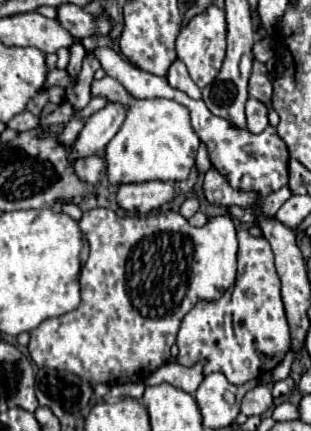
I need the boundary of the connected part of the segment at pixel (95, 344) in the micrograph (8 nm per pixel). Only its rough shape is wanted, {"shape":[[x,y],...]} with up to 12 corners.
{"shape":[[82,214],[82,302],[38,368],[144,382],[236,280],[230,216]]}

